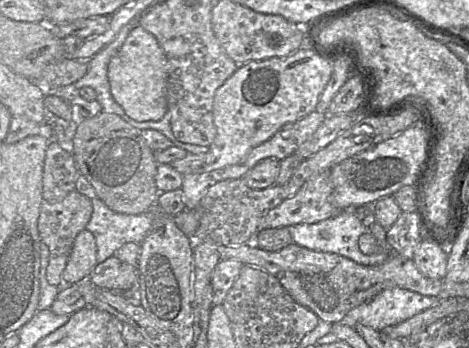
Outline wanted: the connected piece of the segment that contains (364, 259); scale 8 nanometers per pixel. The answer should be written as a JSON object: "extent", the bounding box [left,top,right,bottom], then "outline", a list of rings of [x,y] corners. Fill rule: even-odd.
{"extent":[287,210,392,266],"outline":[[[343,210],[335,216],[317,223],[297,224],[288,226],[287,228],[293,243],[296,245],[313,251],[338,254],[364,266],[380,265],[389,258],[390,254],[392,254],[392,252],[388,249],[386,236],[387,230],[376,221],[370,226],[369,229],[369,227],[362,224],[353,210]],[[368,232],[371,232],[376,238],[379,246],[381,247],[381,252],[373,255],[366,255],[360,251],[358,239],[362,234]]]}

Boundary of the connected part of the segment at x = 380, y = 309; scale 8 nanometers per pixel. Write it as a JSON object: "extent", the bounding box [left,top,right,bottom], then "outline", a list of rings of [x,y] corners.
{"extent":[343,287,440,331],"outline":[[[390,287],[369,302],[350,310],[343,320],[351,327],[364,325],[377,331],[402,323],[437,305],[440,299],[400,287]]]}

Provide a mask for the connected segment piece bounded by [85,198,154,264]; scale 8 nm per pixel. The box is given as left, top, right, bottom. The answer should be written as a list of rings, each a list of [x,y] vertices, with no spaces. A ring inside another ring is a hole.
[[[99,198],[91,202],[93,212],[85,229],[95,237],[98,264],[114,256],[126,243],[141,244],[152,230],[154,208],[131,215],[114,212]]]

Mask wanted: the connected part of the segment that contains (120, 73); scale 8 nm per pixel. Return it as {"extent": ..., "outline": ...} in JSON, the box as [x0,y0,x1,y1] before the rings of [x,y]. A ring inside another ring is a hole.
{"extent":[107,27,167,122],"outline":[[[142,27],[133,28],[107,71],[110,92],[125,114],[138,122],[159,121],[167,112],[167,60],[156,38]]]}

